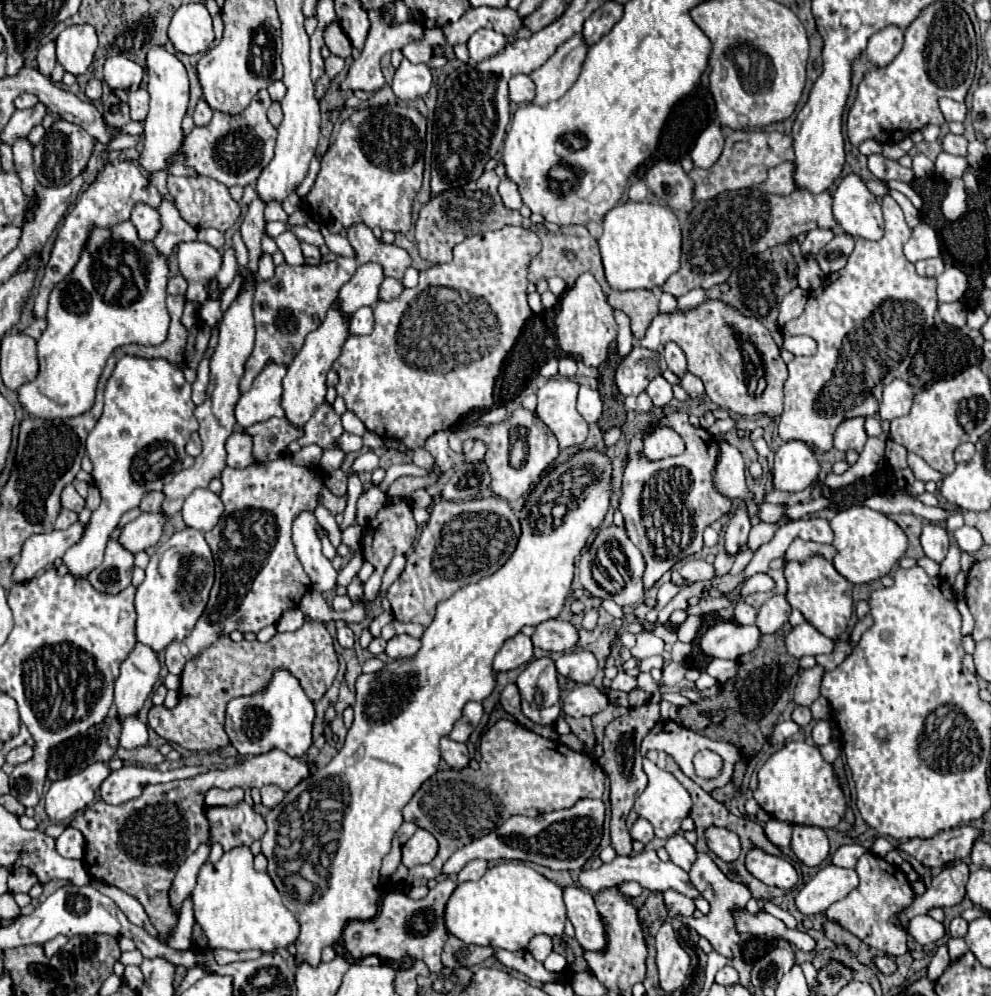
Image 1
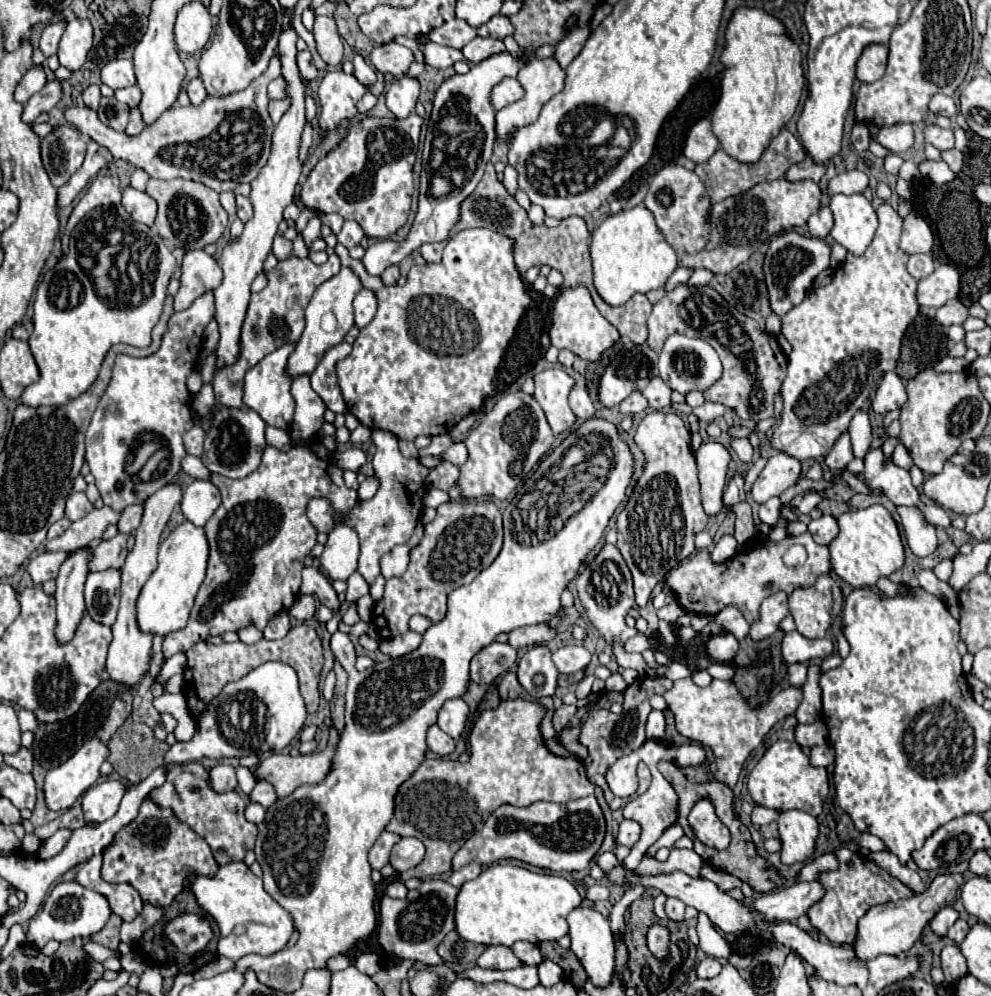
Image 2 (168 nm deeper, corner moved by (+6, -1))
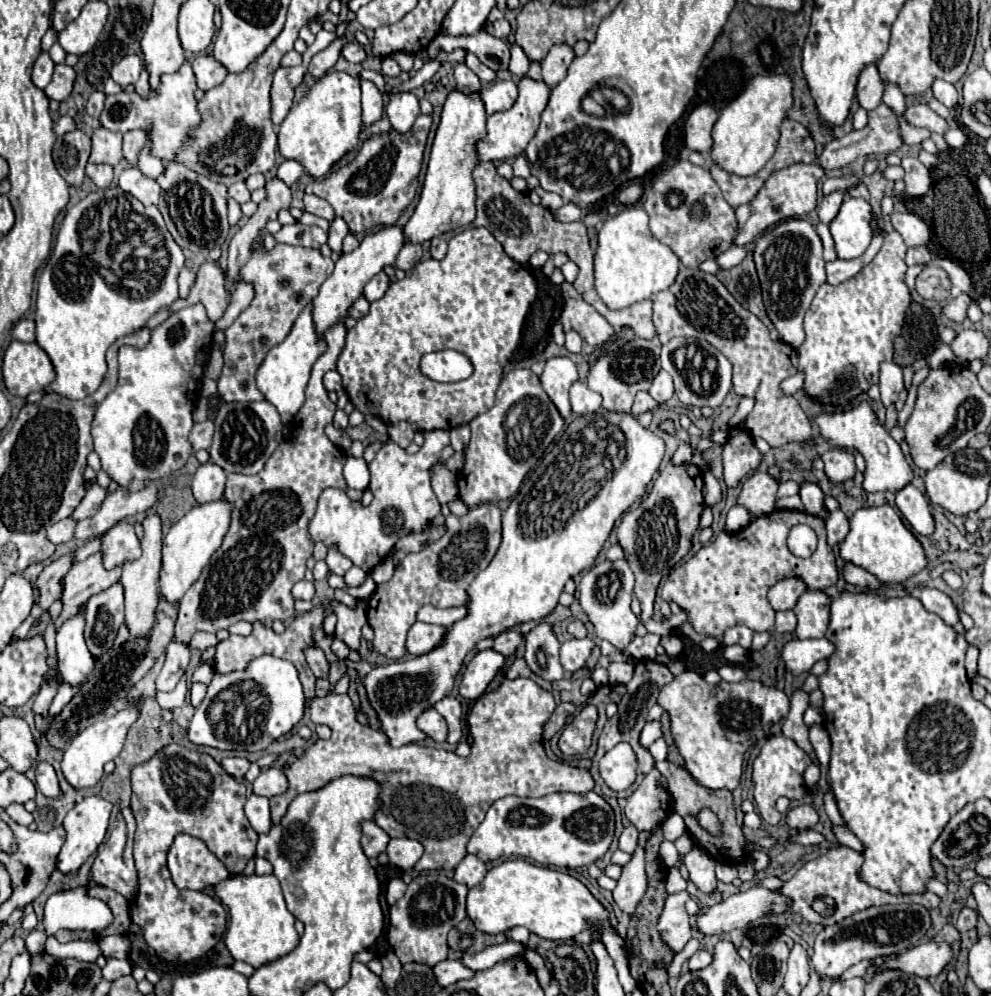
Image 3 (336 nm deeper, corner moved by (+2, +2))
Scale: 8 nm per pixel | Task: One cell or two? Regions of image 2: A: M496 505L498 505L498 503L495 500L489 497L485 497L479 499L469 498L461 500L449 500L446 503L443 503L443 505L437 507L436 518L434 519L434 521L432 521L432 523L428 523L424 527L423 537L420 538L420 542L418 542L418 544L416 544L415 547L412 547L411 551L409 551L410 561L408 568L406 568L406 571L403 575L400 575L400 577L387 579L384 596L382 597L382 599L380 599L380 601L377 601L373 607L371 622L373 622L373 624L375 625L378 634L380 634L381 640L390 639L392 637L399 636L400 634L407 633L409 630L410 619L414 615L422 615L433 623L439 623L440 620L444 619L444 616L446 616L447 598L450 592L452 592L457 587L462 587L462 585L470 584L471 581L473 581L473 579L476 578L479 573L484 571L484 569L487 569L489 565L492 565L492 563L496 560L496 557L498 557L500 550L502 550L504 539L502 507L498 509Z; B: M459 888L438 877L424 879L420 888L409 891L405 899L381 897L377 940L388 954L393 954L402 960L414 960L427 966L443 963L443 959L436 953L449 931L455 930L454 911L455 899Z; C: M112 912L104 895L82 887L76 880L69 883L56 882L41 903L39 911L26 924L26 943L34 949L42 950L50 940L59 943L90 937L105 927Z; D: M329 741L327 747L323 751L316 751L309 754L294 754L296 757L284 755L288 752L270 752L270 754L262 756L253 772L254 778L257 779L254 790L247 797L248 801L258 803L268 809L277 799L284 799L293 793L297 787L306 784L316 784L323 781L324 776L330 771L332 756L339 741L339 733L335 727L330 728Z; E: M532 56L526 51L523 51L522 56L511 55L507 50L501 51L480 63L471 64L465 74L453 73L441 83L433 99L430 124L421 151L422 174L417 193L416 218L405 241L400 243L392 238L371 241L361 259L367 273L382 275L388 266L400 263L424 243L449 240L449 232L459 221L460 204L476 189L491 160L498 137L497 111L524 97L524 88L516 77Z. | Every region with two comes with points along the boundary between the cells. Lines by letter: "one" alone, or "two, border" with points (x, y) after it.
A: one
B: one
C: one
D: two, border (257, 780), (266, 780), (273, 787), (277, 798)
E: two, border (515, 77), (504, 77), (491, 90), (491, 105), (496, 111)

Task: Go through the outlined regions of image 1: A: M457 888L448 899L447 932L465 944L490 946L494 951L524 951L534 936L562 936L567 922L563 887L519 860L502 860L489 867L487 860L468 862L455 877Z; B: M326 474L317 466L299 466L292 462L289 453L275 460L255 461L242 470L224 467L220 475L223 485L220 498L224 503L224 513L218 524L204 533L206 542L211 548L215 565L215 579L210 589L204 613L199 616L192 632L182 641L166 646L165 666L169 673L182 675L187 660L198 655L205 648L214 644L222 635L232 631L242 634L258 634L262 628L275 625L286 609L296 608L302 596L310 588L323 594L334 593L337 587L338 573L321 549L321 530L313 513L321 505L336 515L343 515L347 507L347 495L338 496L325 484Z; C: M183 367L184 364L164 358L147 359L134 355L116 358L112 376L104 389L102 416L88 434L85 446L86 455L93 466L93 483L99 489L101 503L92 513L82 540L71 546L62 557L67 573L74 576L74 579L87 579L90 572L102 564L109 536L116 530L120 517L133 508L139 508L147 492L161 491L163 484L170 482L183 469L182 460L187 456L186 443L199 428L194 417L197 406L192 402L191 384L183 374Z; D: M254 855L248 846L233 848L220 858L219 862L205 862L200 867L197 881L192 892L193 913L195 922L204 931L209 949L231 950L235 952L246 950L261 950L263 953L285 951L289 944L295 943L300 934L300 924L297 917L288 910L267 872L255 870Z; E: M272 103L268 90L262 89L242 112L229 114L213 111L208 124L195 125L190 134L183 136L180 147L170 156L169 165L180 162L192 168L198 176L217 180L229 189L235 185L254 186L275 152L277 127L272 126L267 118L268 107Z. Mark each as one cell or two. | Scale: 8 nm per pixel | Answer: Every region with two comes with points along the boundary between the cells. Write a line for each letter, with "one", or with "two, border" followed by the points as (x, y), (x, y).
A: two, border (489, 867), (478, 879), (457, 883)
B: two, border (312, 513), (308, 510), (302, 511), (291, 526), (294, 550), (309, 578), (310, 587)
C: one
D: one
E: one

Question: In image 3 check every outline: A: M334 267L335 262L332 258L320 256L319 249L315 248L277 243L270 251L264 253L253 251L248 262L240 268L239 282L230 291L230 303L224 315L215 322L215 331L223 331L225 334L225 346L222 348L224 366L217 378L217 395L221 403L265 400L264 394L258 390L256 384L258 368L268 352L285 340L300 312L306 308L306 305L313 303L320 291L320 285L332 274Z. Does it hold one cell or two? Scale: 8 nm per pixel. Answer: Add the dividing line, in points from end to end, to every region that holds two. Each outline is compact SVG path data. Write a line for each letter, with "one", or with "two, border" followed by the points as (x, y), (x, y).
A: two, border (239, 281), (246, 281), (252, 286), (253, 297), (250, 303), (223, 331)

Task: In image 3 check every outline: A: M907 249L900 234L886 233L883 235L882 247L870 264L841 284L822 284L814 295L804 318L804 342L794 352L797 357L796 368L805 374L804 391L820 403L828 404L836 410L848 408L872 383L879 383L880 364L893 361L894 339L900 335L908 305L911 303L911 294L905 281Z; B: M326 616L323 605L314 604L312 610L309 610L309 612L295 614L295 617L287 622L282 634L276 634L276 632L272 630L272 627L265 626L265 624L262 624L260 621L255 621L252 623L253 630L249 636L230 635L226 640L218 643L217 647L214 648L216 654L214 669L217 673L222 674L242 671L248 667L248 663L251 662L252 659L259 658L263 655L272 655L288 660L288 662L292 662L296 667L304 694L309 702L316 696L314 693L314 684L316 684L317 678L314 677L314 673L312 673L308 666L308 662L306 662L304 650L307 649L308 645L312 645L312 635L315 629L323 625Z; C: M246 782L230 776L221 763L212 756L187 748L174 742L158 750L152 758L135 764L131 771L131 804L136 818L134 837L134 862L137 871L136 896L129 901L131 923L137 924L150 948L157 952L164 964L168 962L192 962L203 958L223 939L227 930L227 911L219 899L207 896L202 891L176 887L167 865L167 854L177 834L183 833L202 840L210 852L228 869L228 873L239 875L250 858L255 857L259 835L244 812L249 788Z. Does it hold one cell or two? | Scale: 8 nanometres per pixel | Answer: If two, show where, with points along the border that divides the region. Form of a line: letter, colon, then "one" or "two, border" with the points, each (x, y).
A: one
B: one
C: one

